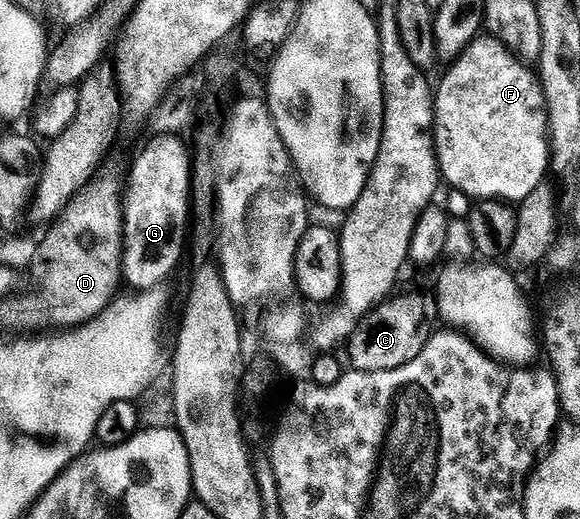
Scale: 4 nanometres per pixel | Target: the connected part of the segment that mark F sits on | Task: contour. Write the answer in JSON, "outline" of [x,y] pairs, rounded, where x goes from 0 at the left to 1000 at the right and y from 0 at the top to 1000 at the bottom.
{"outline":[[[850,67],[826,69],[816,79],[788,118],[774,127],[769,150],[752,164],[752,185],[748,189],[748,287],[755,293],[755,324],[767,355],[778,366],[800,370],[812,383],[836,383],[840,387],[871,387],[874,391],[898,391],[907,378],[916,376],[928,356],[943,347],[948,324],[948,274],[945,270],[945,227],[941,224],[941,185],[934,181],[929,150],[912,135],[888,104],[881,102],[864,79],[857,79]]]}

